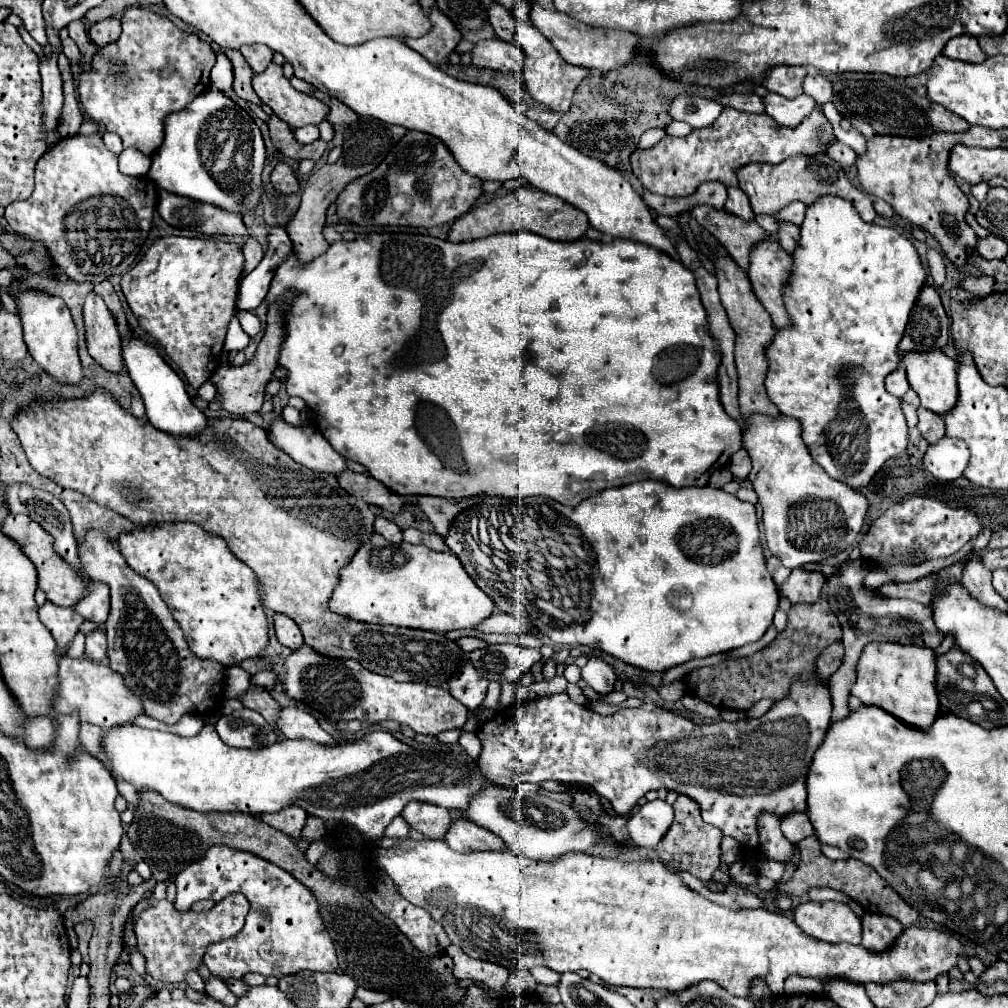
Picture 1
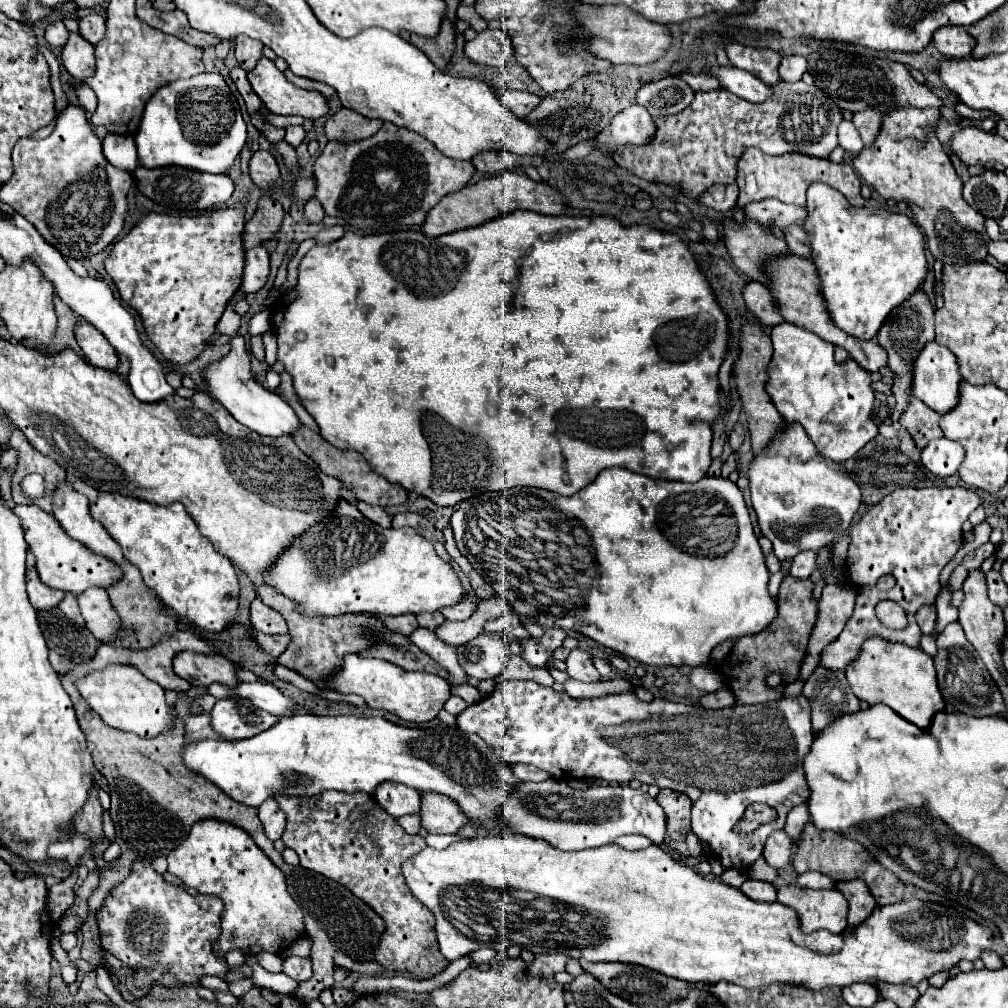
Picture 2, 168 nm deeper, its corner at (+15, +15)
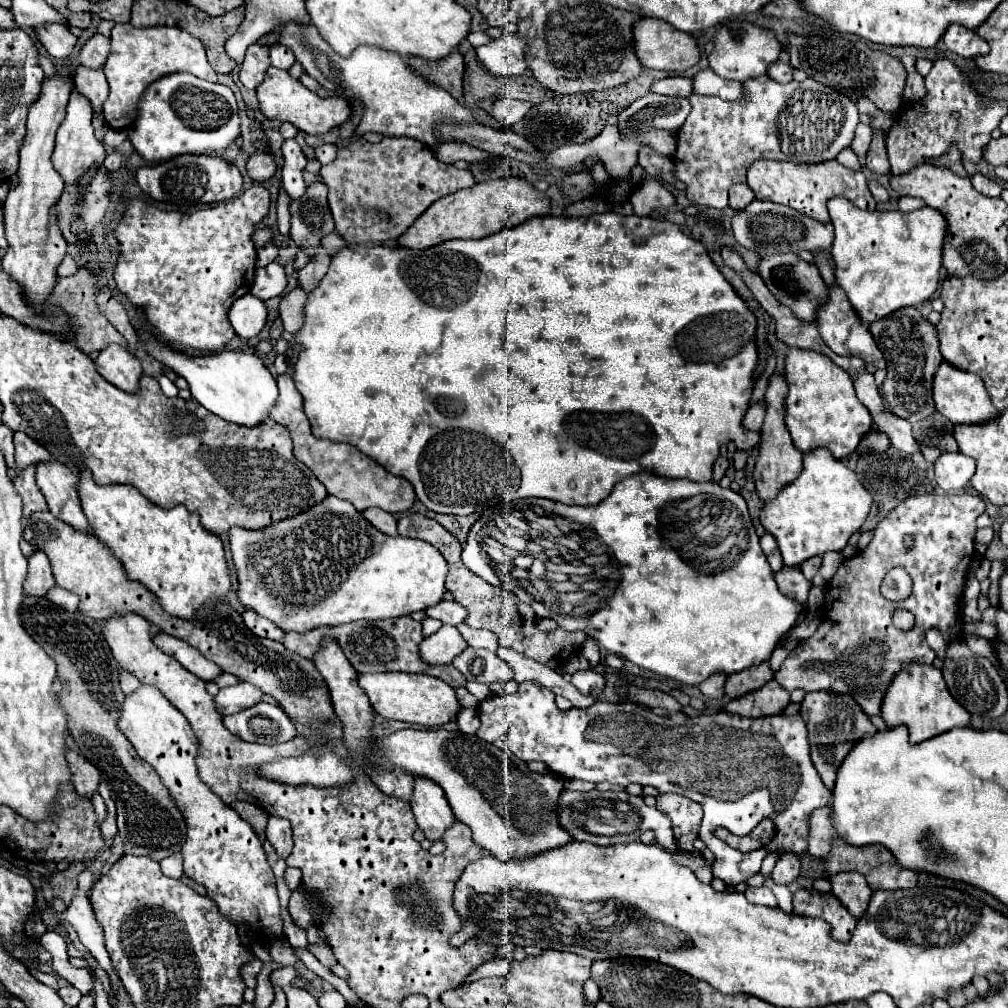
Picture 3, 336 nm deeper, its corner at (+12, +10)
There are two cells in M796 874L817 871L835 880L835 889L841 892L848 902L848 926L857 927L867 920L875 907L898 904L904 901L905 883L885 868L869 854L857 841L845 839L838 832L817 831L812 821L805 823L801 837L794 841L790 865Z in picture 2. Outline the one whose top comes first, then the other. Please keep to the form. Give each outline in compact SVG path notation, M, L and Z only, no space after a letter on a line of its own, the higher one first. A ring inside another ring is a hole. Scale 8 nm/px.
M811 820L805 823L801 837L794 841L789 866L797 875L807 871L817 871L829 876L829 878L835 880L835 883L855 879L862 880L879 906L898 904L904 901L905 883L901 883L901 880L893 872L873 858L873 855L869 854L862 844L845 839L838 832L817 831Z
M848 880L835 883L835 889L841 892L848 902L848 926L857 927L867 920L875 907L877 901L873 894L866 888L862 880Z

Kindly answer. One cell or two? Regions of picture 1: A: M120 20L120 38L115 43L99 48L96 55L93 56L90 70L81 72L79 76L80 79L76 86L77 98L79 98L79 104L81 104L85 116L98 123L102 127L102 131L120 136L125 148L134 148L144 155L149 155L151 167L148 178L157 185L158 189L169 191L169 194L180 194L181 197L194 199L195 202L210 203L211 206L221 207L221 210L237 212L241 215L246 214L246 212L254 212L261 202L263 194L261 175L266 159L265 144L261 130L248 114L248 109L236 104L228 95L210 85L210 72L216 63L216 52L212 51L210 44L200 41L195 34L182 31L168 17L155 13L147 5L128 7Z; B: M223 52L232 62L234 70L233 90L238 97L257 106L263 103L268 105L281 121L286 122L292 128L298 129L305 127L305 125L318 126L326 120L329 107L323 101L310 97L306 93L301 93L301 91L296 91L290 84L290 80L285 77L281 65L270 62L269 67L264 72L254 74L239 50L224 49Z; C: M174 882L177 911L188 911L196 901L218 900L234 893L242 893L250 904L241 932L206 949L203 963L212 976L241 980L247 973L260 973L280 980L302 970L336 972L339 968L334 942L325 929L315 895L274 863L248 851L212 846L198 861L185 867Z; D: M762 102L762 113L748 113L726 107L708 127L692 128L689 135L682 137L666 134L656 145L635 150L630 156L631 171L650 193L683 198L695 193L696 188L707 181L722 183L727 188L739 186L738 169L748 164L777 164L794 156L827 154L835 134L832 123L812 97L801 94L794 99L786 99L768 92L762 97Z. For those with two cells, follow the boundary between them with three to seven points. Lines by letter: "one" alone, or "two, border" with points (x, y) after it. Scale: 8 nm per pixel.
A: two, border (210, 85), (186, 106), (170, 113), (163, 120), (163, 140), (156, 151), (150, 156)
B: two, border (254, 74), (251, 79), (252, 89), (262, 103)
C: one
D: two, border (817, 105), (806, 118), (795, 126), (780, 124), (764, 112)

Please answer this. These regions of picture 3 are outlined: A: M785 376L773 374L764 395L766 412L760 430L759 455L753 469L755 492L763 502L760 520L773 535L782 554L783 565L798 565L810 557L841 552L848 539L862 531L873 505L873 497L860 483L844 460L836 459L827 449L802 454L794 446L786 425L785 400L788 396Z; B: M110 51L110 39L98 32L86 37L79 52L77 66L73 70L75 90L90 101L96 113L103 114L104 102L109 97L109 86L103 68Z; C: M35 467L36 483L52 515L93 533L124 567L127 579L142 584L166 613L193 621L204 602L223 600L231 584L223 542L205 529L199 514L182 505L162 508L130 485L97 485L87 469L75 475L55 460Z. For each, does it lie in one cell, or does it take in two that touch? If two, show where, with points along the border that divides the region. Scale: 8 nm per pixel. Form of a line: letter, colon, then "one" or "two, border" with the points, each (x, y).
A: two, border (804, 454), (799, 474), (773, 498), (763, 503)
B: two, border (77, 64), (81, 64), (84, 67), (102, 69)
C: two, border (79, 475), (74, 485), (75, 491), (91, 531)

